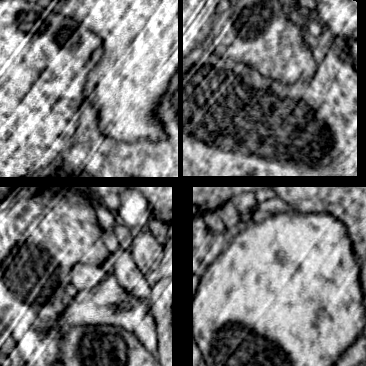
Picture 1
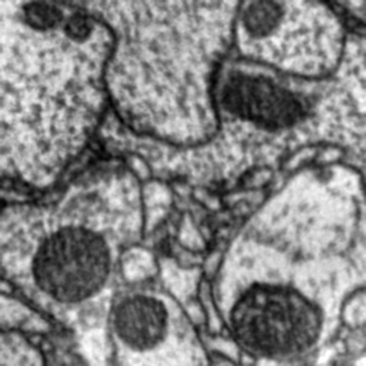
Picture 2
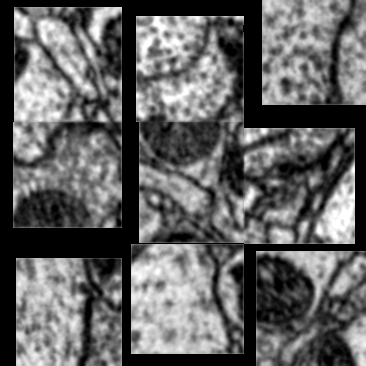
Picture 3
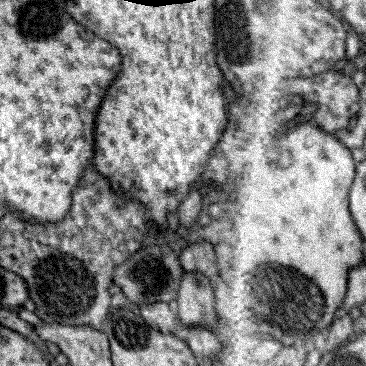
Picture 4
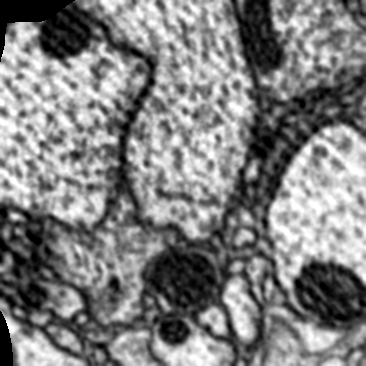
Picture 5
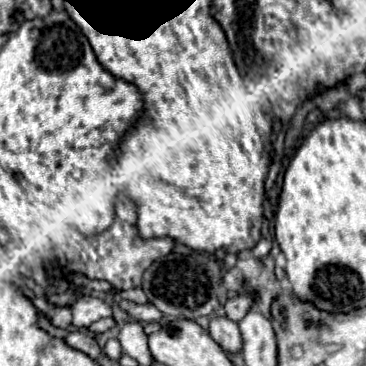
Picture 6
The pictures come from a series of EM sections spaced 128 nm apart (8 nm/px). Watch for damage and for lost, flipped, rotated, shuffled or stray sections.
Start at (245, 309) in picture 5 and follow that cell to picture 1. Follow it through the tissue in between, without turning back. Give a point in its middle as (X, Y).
(147, 253)

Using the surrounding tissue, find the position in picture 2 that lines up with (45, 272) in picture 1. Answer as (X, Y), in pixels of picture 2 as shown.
(87, 259)

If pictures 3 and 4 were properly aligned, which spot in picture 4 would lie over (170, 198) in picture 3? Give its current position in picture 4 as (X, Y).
(60, 354)

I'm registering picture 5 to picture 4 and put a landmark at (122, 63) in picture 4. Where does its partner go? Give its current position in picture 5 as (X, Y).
(147, 65)

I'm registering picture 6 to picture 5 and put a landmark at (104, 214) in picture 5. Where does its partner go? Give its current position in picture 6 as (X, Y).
(108, 218)

